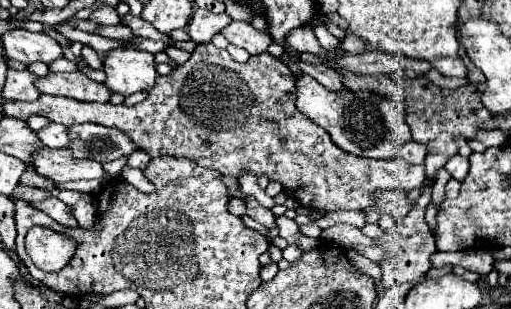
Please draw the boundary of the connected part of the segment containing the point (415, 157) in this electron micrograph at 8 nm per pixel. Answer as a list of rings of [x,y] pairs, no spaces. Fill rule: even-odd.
[[[408,142],[408,144],[402,148],[400,156],[402,156],[406,162],[410,162],[410,164],[422,164],[424,158],[426,158],[426,148],[424,148],[422,144],[418,144],[418,142]]]

